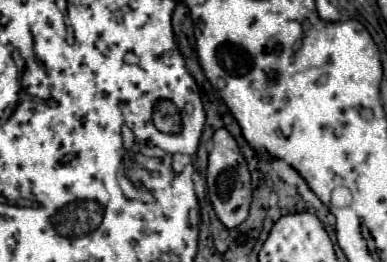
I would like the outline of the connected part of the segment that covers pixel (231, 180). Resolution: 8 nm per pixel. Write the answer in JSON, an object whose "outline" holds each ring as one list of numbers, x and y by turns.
{"outline":[[218,129,212,137,212,141,214,141,214,147,212,147,210,157,208,157,208,173,206,173,208,197,210,197,210,203,212,203,218,219,228,229,234,229,240,223,244,223,248,217,248,207,250,207,250,197,252,197,250,173,248,173,246,161,242,157,234,137,226,129]]}

